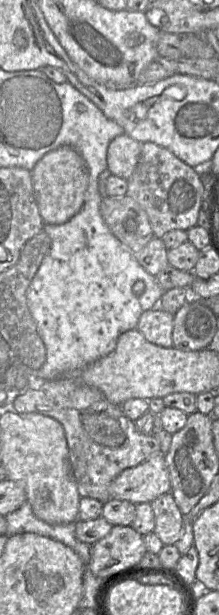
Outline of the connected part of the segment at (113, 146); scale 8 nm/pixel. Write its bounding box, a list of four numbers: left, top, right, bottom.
[107,133,142,179]

